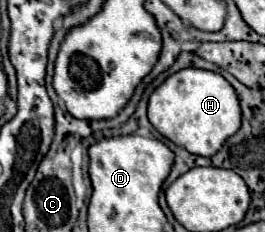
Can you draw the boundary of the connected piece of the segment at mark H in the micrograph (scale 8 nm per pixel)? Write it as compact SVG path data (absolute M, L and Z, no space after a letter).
M184 68L166 78L150 96L148 118L164 138L198 156L216 154L242 124L240 102L230 82L216 72L198 68Z

